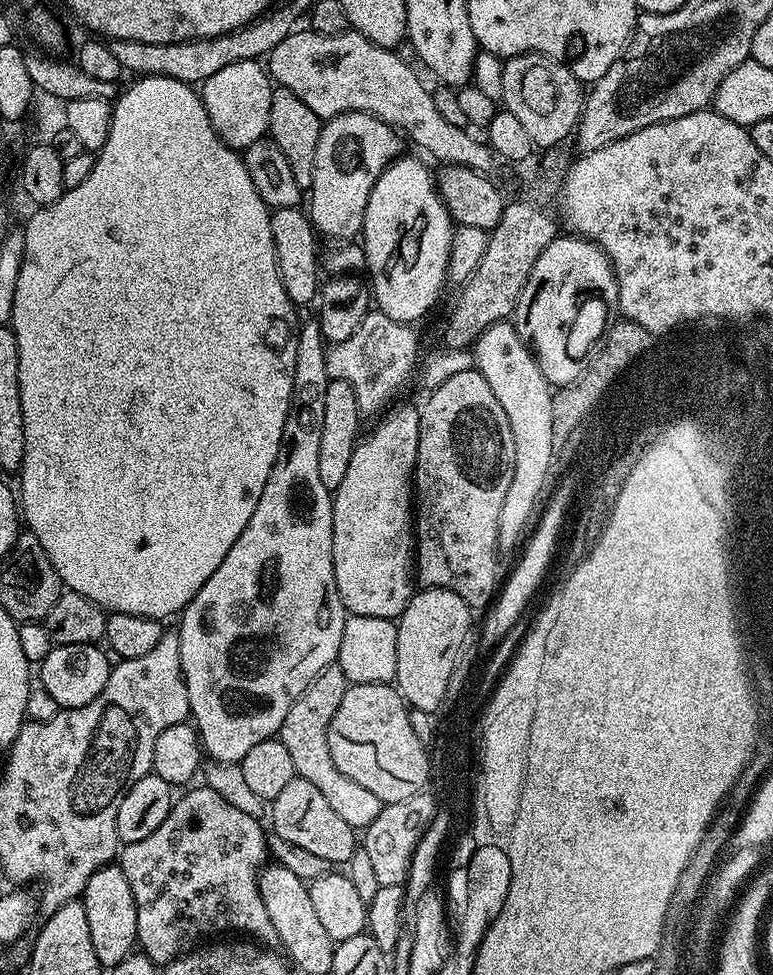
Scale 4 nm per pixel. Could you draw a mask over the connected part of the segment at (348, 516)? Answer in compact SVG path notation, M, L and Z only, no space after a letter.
M396 408L364 441L353 447L350 466L346 466L346 474L342 474L342 482L334 489L332 496L332 561L334 562L334 582L345 609L354 616L370 618L386 618L392 620L399 617L408 601L414 595L414 473L416 471L416 455L420 441L420 408Z

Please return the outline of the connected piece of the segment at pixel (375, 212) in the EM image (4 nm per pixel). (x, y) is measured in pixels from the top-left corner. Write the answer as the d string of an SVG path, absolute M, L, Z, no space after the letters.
M407 154L391 161L370 192L362 229L366 272L372 275L370 292L378 311L388 315L394 322L412 326L416 324L415 320L422 319L435 306L444 288L444 280L449 279L448 263L452 254L453 235L454 221L448 213L448 207L444 205L444 199L436 190L433 169L428 169L422 161Z

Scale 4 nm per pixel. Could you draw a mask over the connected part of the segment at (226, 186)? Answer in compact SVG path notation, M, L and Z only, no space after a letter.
M142 76L131 81L128 89L119 93L118 99L112 104L112 121L110 134L106 138L106 146L95 153L96 161L90 170L90 178L81 182L79 186L69 188L53 202L35 209L36 213L28 220L28 225L22 228L24 234L24 259L20 261L20 273L14 290L12 303L12 319L10 327L14 338L18 342L18 386L20 387L20 405L22 406L22 426L24 427L24 457L20 463L18 479L18 508L22 513L23 523L27 531L38 538L40 549L50 558L54 570L60 576L61 585L69 592L77 592L90 598L99 608L109 613L121 612L134 614L163 621L164 616L175 617L183 613L185 606L202 590L202 586L222 566L222 558L230 554L230 546L238 542L238 534L246 530L246 522L250 522L250 514L258 506L258 498L262 496L262 486L266 486L266 478L270 478L270 470L278 458L280 443L284 437L284 429L290 423L288 411L294 405L292 391L292 374L290 366L296 362L298 350L298 319L297 309L286 294L284 283L280 277L280 268L276 265L276 243L272 237L272 212L267 204L262 202L258 190L254 190L254 182L250 182L250 174L244 165L243 155L235 148L223 144L217 136L214 126L204 109L204 102L200 93L191 84L183 84L174 78L165 76Z

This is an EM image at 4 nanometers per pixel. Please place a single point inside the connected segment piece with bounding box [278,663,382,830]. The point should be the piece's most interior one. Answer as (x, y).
(304, 732)

